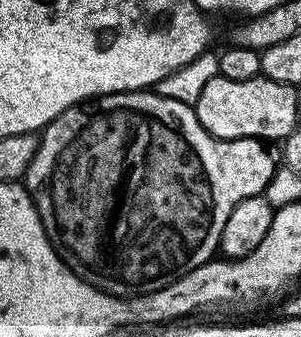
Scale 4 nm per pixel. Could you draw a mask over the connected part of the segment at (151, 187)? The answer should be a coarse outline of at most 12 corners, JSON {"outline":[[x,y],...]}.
{"outline":[[154,91],[57,115],[25,174],[102,293],[216,256],[281,153]]}

